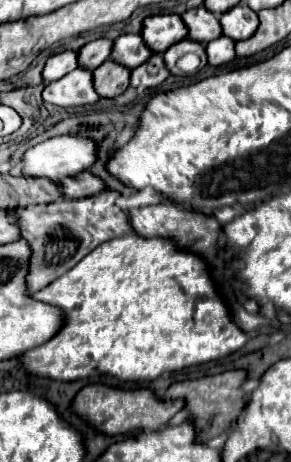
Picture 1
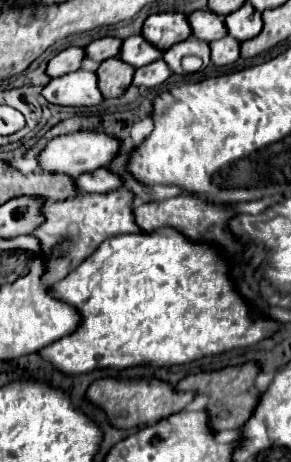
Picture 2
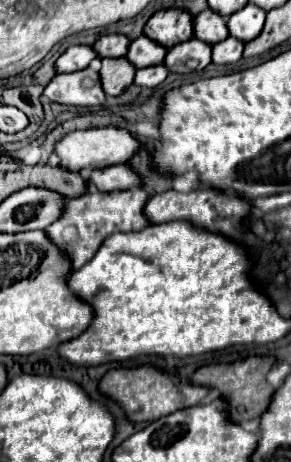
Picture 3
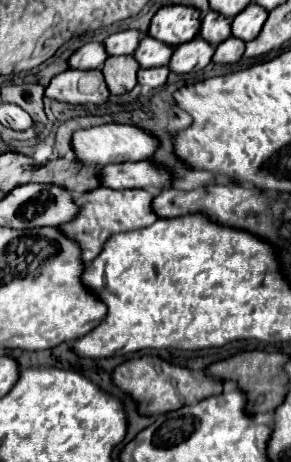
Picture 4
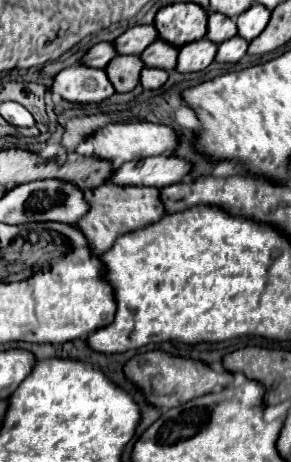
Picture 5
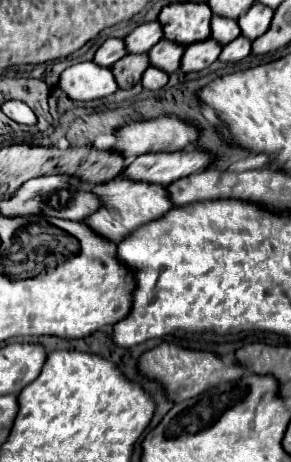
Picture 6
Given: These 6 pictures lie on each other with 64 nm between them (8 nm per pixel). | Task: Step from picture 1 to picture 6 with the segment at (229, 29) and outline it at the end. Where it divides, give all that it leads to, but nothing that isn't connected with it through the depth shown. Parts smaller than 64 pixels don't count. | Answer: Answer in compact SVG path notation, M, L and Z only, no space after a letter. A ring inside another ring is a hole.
M254 2L252 8L238 18L238 26L242 30L242 36L246 36L248 40L256 40L258 36L262 36L268 26L270 26L270 20L272 20L272 8L260 4L260 2Z

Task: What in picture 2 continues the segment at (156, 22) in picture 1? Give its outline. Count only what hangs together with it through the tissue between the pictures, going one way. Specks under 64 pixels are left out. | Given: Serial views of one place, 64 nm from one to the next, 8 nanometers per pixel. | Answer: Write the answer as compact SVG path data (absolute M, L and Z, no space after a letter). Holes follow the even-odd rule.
M182 12L152 14L142 26L142 36L158 50L168 50L170 46L186 40L190 34L188 18Z

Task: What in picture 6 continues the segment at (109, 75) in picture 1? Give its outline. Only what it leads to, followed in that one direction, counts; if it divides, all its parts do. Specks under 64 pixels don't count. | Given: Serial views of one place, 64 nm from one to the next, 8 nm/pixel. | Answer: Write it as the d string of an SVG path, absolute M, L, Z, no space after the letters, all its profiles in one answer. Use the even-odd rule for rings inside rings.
M128 54L114 64L112 72L120 88L132 88L136 82L140 82L148 66L150 66L150 60L146 54Z

